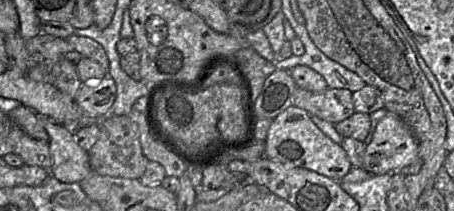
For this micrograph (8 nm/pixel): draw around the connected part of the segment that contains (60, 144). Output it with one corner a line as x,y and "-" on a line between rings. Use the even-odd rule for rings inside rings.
46,119
48,145
52,156
50,174
64,183
80,182
91,173
88,151
75,141
75,131

